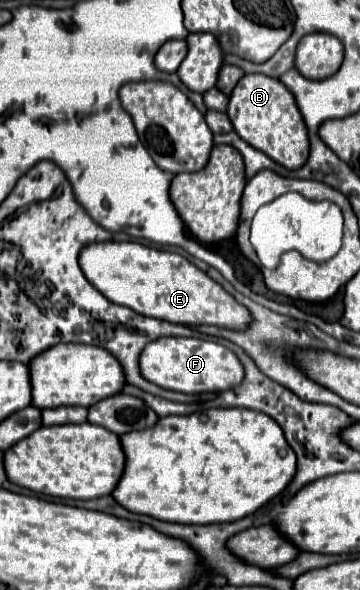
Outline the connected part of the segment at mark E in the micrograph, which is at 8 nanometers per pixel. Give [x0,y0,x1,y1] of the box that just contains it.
[79,243,251,331]

